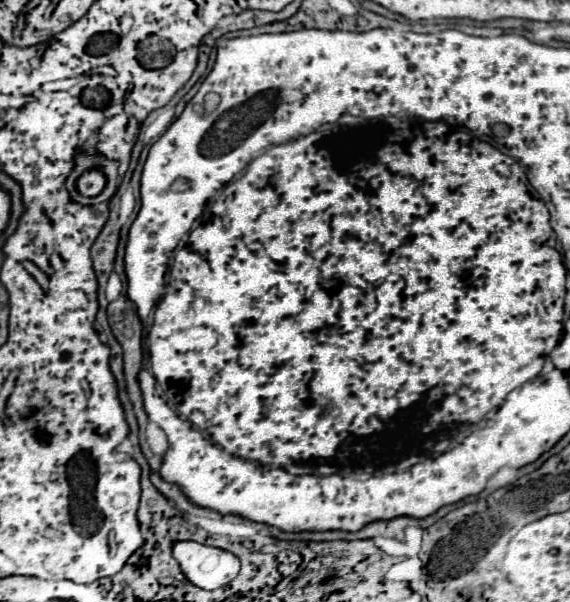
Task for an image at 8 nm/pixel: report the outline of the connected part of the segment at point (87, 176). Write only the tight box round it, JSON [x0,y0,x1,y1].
[76,170,106,197]

